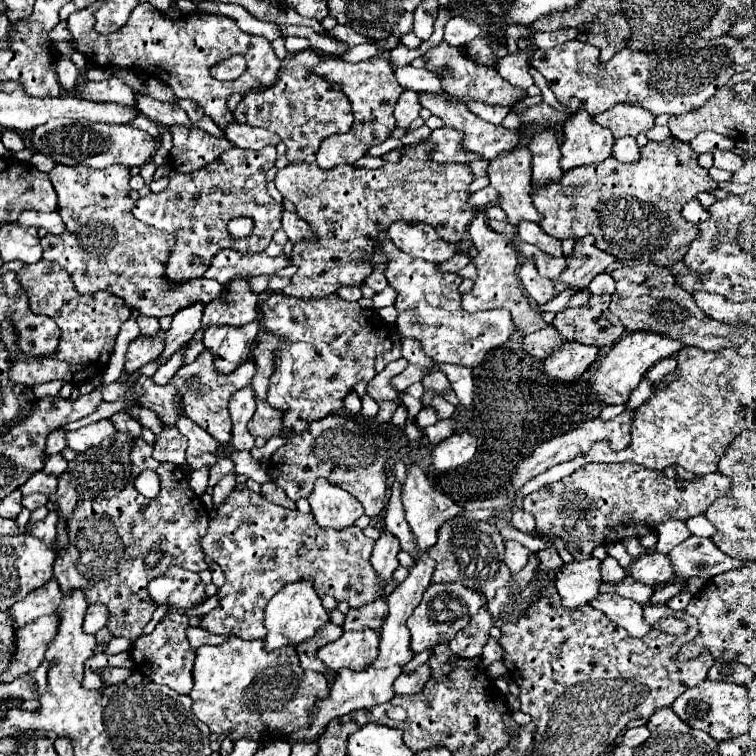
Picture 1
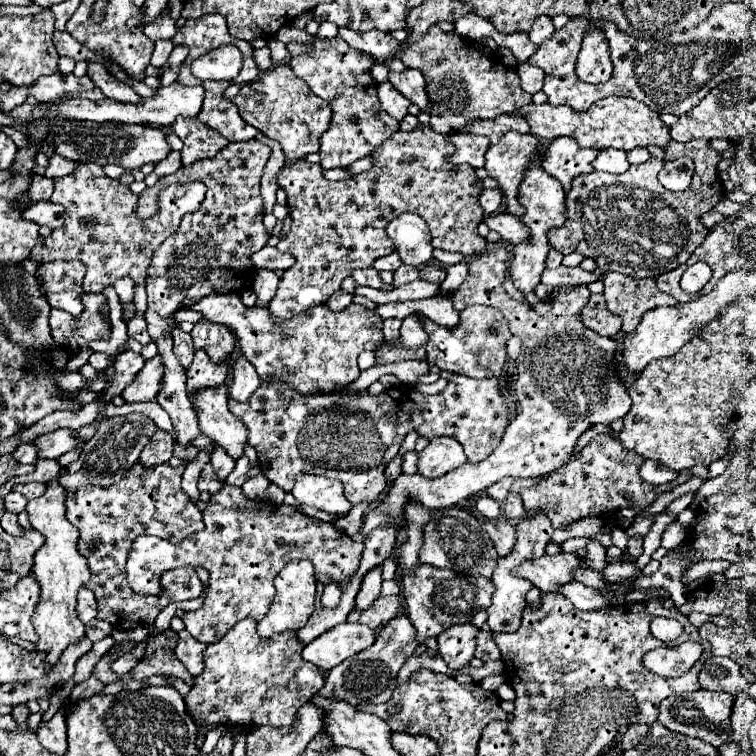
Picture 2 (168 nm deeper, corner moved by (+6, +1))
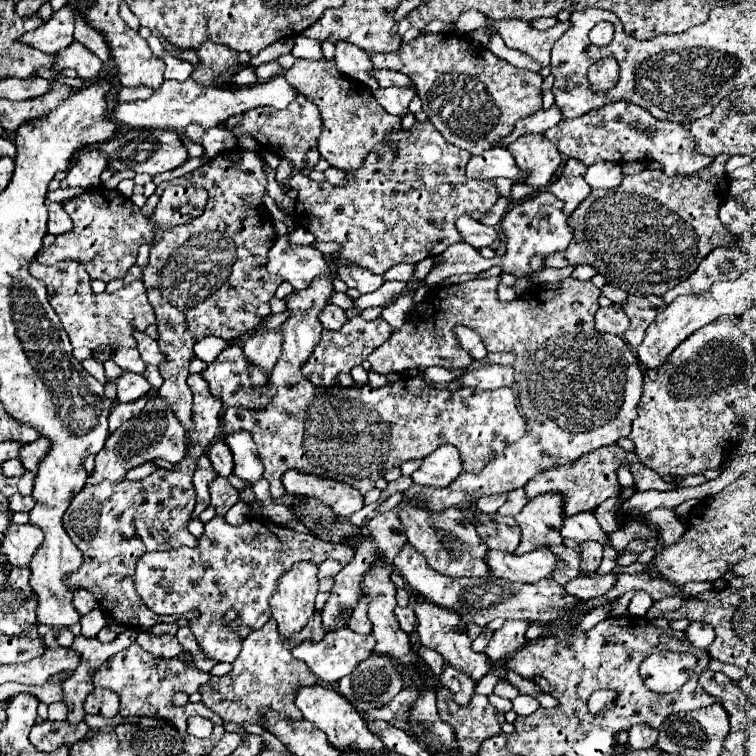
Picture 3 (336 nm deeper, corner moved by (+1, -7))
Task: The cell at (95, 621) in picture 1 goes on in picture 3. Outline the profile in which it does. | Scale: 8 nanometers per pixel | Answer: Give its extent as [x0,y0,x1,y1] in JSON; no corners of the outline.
[72,588,98,616]

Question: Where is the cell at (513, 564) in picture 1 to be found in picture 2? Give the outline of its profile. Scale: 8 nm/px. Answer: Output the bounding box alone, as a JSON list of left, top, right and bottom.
[483,520,517,556]

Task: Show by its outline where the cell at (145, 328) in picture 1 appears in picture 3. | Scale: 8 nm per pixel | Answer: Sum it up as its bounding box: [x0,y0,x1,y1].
[134,332,166,366]

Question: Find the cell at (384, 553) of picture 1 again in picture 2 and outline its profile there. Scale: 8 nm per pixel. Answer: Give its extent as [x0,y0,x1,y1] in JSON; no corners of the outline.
[355,568,381,610]

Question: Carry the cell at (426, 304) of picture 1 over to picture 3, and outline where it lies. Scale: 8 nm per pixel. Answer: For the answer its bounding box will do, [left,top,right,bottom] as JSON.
[460,364,514,390]

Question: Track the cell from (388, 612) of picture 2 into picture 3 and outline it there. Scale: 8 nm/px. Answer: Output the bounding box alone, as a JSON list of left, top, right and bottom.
[396,606,416,632]

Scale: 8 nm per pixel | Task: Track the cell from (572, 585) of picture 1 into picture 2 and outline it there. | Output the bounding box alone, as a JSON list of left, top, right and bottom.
[513,554,585,594]

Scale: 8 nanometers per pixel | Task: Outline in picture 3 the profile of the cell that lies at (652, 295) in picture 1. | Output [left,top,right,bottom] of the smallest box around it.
[622,296,666,348]

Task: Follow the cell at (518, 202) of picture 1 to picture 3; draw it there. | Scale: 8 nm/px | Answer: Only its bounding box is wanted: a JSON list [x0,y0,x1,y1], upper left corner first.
[506,134,562,188]

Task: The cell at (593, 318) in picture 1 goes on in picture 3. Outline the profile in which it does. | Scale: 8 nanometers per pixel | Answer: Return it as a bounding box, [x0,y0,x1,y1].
[596,304,628,336]

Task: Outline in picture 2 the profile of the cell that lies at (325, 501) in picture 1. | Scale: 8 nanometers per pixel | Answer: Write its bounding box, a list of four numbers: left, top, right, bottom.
[291,474,351,516]

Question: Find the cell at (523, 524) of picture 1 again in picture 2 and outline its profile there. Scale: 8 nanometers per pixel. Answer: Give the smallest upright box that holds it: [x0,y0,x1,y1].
[503,492,525,522]

